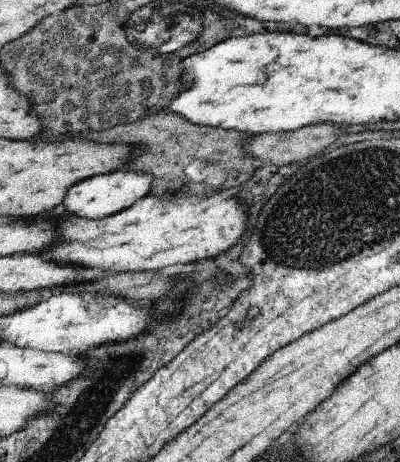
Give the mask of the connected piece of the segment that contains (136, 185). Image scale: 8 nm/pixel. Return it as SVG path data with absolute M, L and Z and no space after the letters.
M128 169L95 175L73 185L67 191L61 208L66 210L69 215L79 218L102 219L128 209L134 202L147 197L151 190L152 180L153 177L149 173L130 171Z

